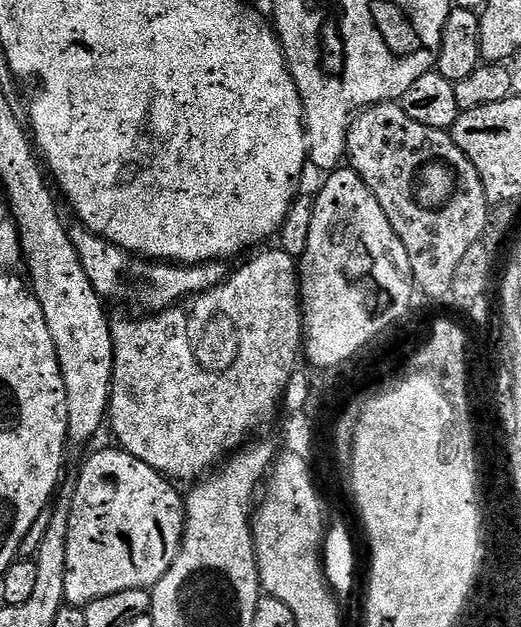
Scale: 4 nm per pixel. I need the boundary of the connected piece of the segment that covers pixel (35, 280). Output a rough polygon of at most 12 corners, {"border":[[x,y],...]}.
{"border":[[71,235],[20,240],[66,386],[68,444],[105,427],[112,332]]}

